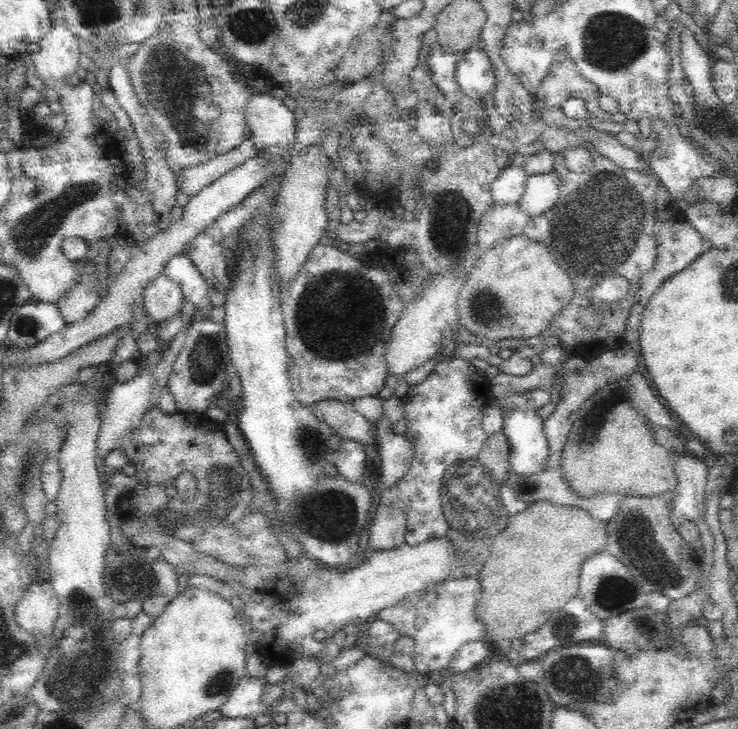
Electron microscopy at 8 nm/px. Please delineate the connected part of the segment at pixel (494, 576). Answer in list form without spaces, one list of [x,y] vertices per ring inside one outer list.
[[[542,500],[510,515],[506,528],[491,539],[478,572],[482,594],[474,608],[474,615],[483,624],[487,640],[498,643],[500,640],[523,640],[528,634],[541,630],[542,625],[551,620],[550,616],[558,615],[564,604],[576,596],[582,562],[606,546],[606,530],[602,522],[590,518],[590,514],[580,508],[558,506]]]

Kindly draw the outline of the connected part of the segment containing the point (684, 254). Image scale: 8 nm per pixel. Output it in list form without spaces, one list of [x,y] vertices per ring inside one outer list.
[[[670,213],[666,218],[658,216],[655,222],[655,238],[658,245],[653,265],[650,270],[639,276],[637,297],[642,305],[645,305],[652,298],[654,291],[662,282],[673,274],[684,270],[684,268],[688,268],[690,262],[694,262],[698,256],[712,248],[712,245],[708,241],[704,241],[704,238],[696,231],[696,228],[686,220],[683,213]]]

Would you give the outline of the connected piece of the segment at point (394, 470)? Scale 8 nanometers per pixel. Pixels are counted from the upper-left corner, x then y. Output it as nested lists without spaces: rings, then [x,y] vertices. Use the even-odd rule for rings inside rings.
[[[385,419],[376,424],[374,442],[382,460],[380,484],[383,488],[396,484],[408,472],[414,458],[414,443],[408,435],[395,434],[392,429]]]

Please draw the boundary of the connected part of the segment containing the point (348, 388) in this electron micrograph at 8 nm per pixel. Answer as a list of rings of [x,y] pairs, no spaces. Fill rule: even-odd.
[[[324,240],[310,251],[296,276],[281,286],[280,306],[288,353],[288,379],[298,402],[308,407],[322,400],[352,402],[357,398],[378,396],[385,388],[389,375],[385,364],[386,342],[405,307],[386,270],[367,268],[358,256],[342,252]]]

